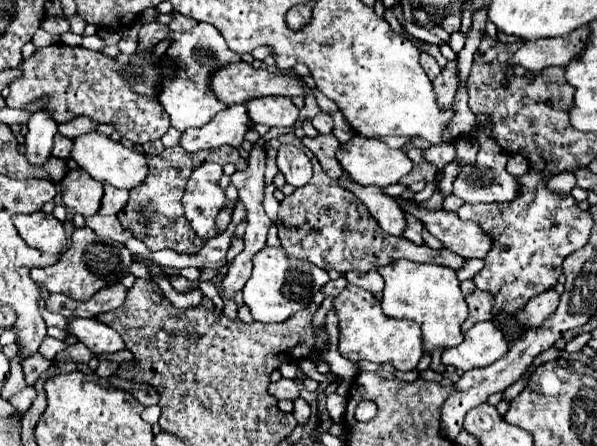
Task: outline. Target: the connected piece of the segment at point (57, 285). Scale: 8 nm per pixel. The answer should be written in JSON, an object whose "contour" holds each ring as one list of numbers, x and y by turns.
{"contour":[[83,227,73,231,71,245,65,253,61,253,59,261,49,267,33,267,31,279,35,283,43,283,51,293,63,293,71,295,77,301,87,301,109,283,119,283,127,275,127,267,131,265,131,261,131,253,123,243,101,239,89,227]]}

